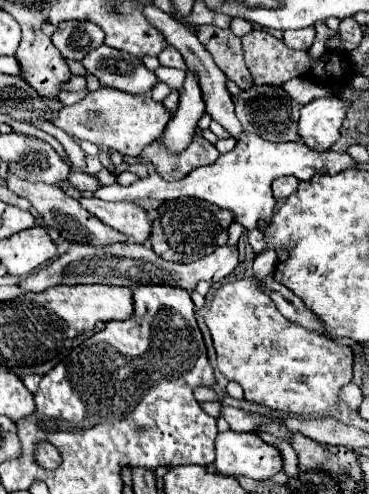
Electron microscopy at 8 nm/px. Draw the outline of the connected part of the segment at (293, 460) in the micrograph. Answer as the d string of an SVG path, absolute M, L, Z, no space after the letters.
M256 432L256 434L262 436L266 442L274 444L274 446L282 452L282 456L284 456L284 472L286 472L286 476L288 476L288 478L296 478L300 470L298 470L298 458L296 458L294 448L292 448L288 442L282 442L282 440L278 440L278 438L266 434L266 432Z

